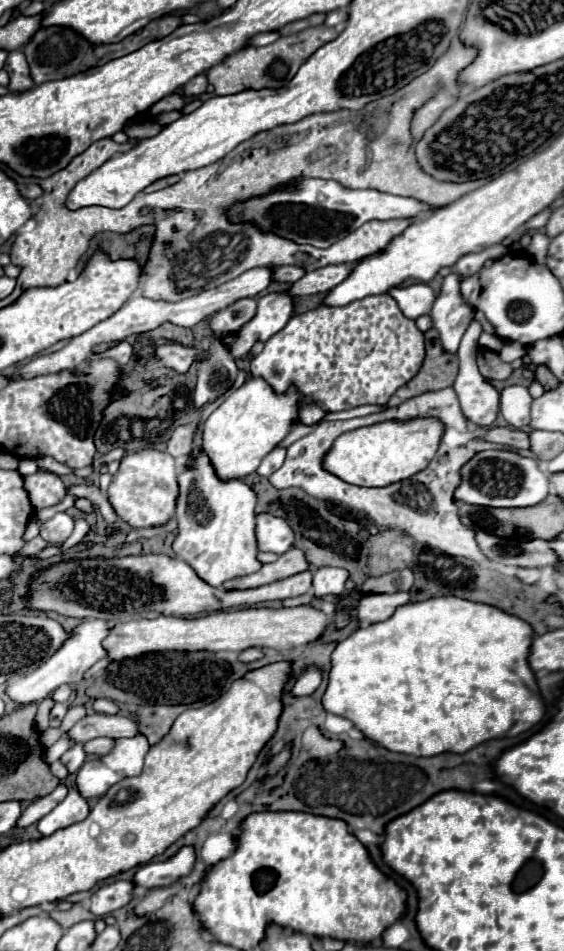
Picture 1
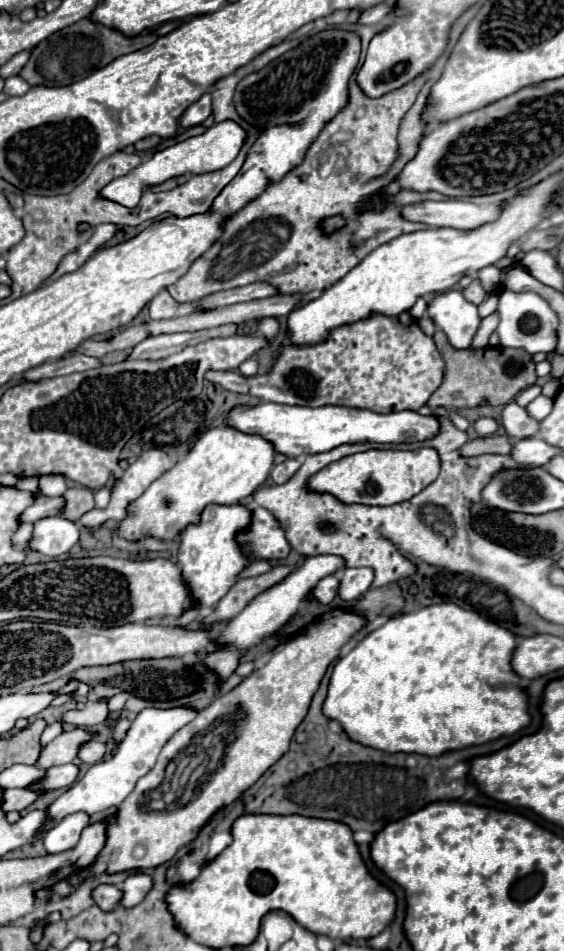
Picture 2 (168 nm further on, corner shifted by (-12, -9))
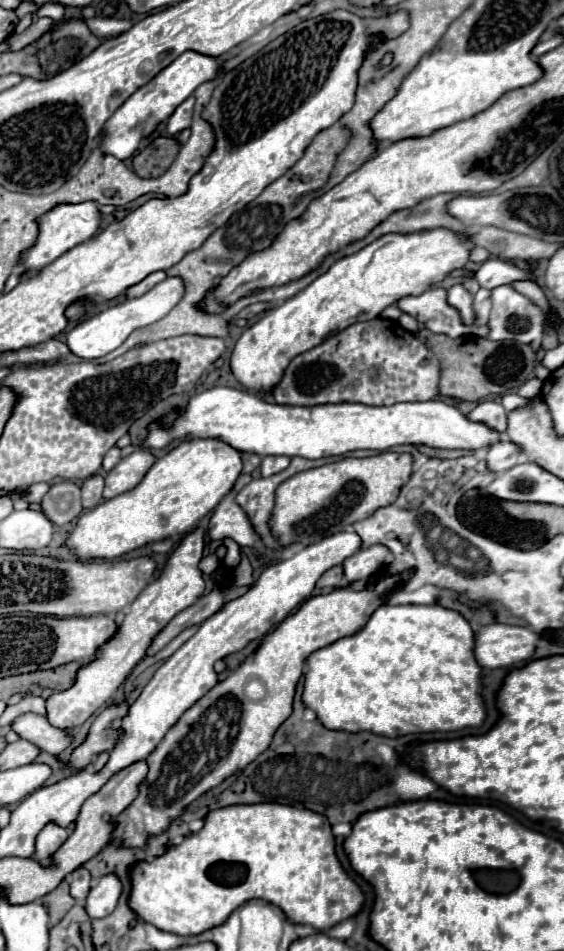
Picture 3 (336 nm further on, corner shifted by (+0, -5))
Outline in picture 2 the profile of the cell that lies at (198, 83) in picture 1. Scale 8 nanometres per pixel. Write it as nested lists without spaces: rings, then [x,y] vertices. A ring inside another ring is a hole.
[[[205,93],[201,99],[197,99],[181,117],[181,127],[189,129],[195,125],[201,125],[211,115],[211,95]]]

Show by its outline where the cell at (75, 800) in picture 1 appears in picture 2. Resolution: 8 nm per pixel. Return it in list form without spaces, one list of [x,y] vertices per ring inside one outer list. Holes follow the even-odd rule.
[[[71,813],[67,815],[57,827],[53,827],[43,843],[45,843],[45,849],[47,853],[61,853],[61,851],[69,851],[77,845],[79,841],[79,835],[83,831],[83,827],[87,827],[91,823],[89,815],[85,813]]]

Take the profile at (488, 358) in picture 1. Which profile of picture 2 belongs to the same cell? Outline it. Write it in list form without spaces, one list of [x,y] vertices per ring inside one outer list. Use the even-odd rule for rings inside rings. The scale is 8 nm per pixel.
[[[435,331],[433,341],[445,359],[445,379],[441,387],[431,395],[429,407],[447,407],[463,409],[477,407],[483,401],[489,405],[505,405],[515,399],[515,395],[537,381],[535,361],[525,349],[507,349],[507,347],[485,347],[485,349],[453,349],[445,339],[443,331]]]

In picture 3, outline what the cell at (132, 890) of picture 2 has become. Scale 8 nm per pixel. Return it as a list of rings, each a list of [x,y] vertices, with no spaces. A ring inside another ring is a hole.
[[[111,873],[97,879],[89,891],[87,905],[85,905],[89,917],[99,919],[111,915],[117,907],[117,899],[121,897],[121,891],[123,891],[123,883],[117,879],[117,875]]]

